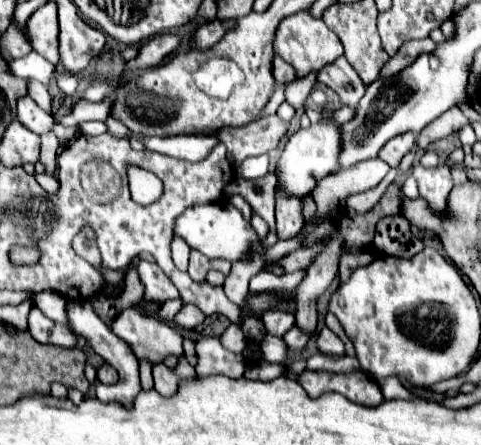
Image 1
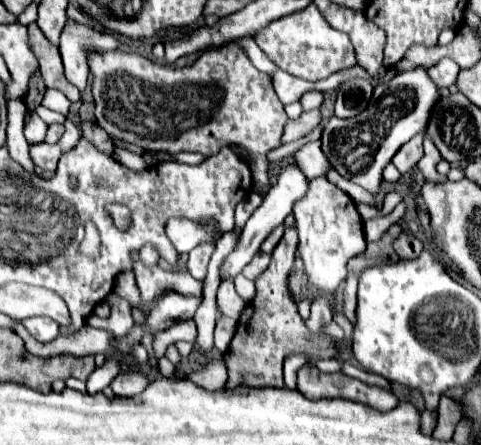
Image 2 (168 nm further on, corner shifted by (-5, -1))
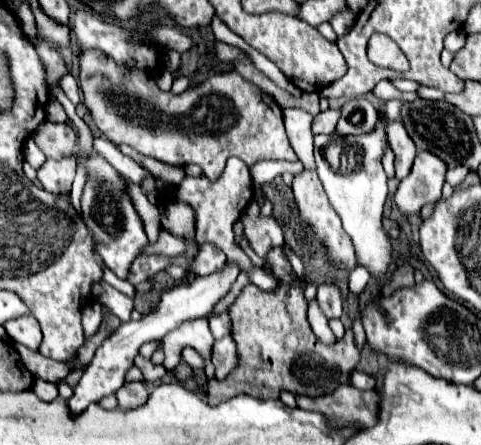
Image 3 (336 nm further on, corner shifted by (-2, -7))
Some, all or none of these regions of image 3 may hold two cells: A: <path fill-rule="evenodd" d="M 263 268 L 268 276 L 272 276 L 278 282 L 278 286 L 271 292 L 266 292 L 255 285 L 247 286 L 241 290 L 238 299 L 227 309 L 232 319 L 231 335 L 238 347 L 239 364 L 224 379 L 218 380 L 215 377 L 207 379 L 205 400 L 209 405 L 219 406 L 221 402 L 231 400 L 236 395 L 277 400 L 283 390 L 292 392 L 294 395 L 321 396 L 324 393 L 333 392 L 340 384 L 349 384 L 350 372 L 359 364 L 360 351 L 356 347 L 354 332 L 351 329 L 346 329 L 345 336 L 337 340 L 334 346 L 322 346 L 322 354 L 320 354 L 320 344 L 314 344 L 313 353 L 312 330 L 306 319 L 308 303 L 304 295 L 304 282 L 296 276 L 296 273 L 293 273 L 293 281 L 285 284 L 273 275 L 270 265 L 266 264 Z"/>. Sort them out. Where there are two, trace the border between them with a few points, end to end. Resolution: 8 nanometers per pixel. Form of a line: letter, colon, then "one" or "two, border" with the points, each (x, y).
A: one

